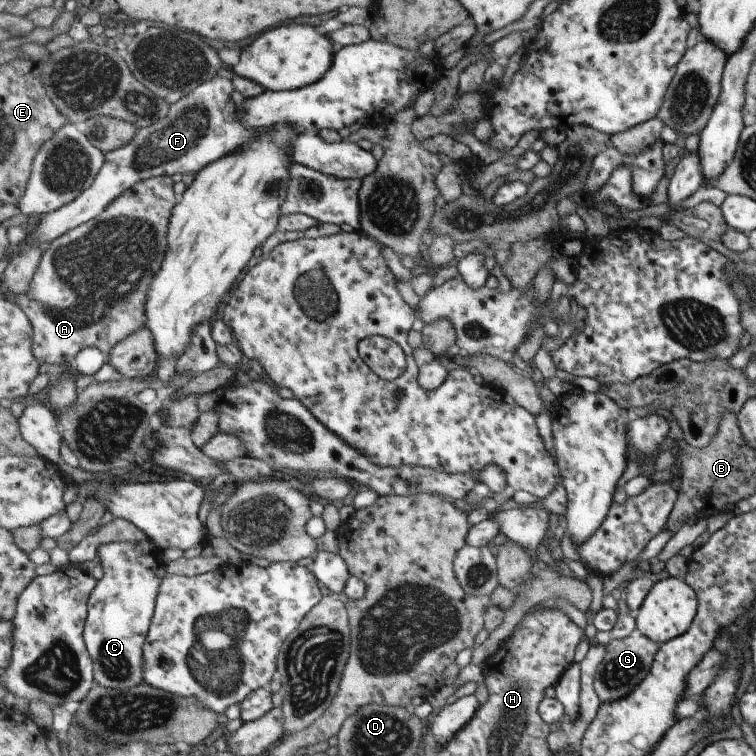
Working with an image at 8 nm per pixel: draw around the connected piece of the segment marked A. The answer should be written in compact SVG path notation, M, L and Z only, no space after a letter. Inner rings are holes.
M170 176L147 178L115 198L97 218L69 230L43 251L29 292L15 300L33 323L34 353L40 364L72 364L87 347L97 347L106 355L111 354L123 340L146 328L147 290L151 278L161 268L177 203L175 182Z

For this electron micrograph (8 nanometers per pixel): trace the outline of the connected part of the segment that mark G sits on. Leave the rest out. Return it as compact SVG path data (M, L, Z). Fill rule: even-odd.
M635 629L634 634L627 638L613 639L607 645L605 660L599 664L595 675L595 690L602 702L615 702L629 696L645 680L657 650L659 645L649 640L638 629Z

